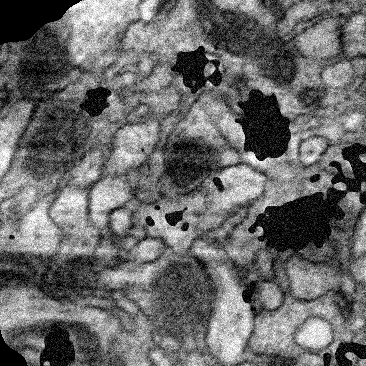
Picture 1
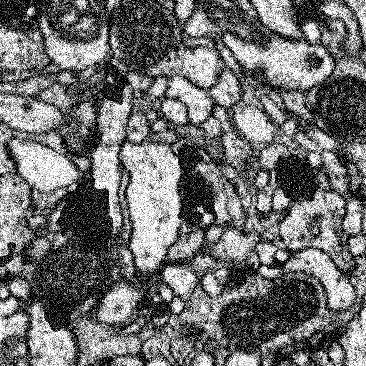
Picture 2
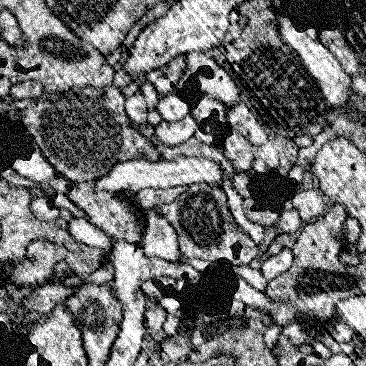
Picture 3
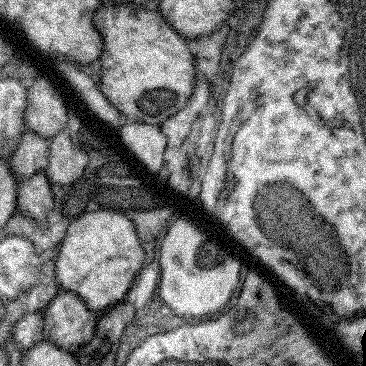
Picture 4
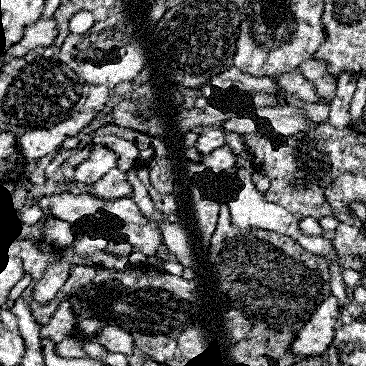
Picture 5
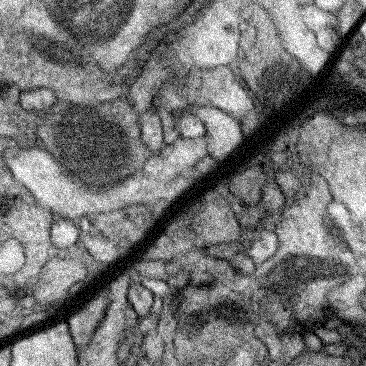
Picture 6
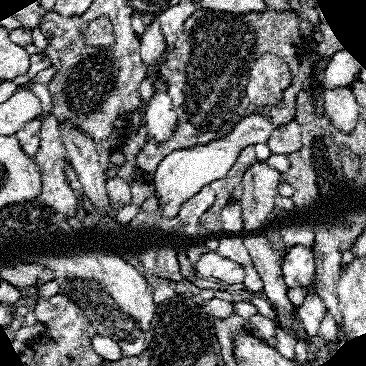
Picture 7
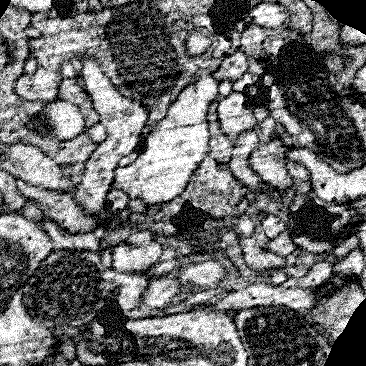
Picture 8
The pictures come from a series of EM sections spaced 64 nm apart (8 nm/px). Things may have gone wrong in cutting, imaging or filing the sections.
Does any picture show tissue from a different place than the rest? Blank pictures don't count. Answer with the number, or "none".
4

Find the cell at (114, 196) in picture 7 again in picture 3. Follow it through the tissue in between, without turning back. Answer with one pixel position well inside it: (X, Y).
(135, 107)

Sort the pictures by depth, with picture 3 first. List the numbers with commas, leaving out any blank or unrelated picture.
3, 6, 1, 2, 8, 5, 7

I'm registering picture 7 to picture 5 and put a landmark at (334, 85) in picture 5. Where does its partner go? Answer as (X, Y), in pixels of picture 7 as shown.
(16, 101)

